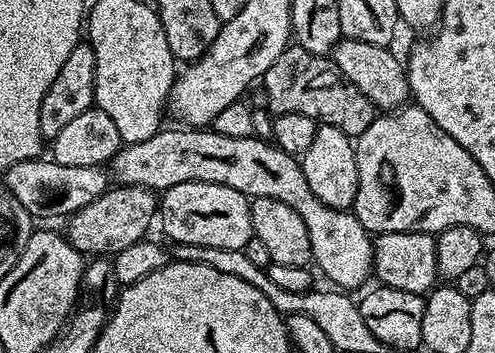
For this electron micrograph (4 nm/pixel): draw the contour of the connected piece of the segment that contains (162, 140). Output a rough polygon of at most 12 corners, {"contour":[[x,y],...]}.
{"contour":[[160,128],[109,162],[121,185],[200,181],[281,199],[314,268],[364,288],[372,234],[313,195],[300,158],[256,136]]}

